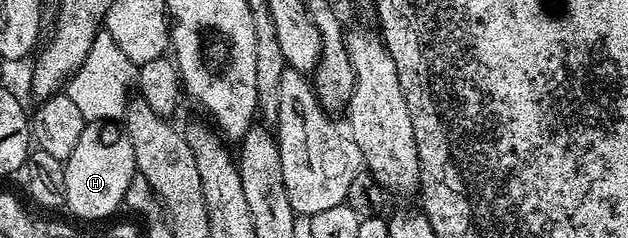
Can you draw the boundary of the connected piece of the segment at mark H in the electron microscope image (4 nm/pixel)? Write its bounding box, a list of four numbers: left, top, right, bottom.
[63,120,138,220]

